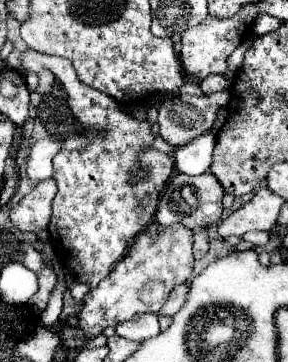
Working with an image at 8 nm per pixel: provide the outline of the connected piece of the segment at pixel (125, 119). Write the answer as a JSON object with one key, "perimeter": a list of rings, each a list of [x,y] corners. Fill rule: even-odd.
{"perimeter":[[[26,50],[20,56],[20,60],[22,60],[22,68],[26,72],[38,74],[44,68],[50,70],[56,76],[56,80],[64,86],[64,90],[68,94],[68,106],[74,112],[74,116],[78,118],[78,122],[84,124],[86,130],[88,128],[100,128],[102,130],[102,134],[84,132],[84,136],[90,138],[90,146],[86,146],[84,150],[74,150],[74,152],[64,150],[64,152],[58,152],[54,156],[54,180],[58,184],[58,194],[52,202],[52,218],[48,224],[50,244],[52,244],[56,256],[62,260],[62,264],[70,272],[74,272],[78,278],[88,282],[90,288],[96,288],[100,284],[100,280],[104,280],[110,274],[114,264],[126,254],[132,240],[152,222],[154,210],[158,206],[160,190],[168,182],[172,168],[174,168],[172,160],[168,154],[162,154],[162,152],[150,148],[154,134],[152,134],[148,122],[134,120],[118,102],[114,102],[114,98],[106,98],[106,94],[98,94],[98,90],[78,82],[78,76],[74,74],[74,68],[70,66],[70,62],[66,58]],[[140,166],[148,168],[150,176],[146,180],[132,182],[130,172],[134,168],[140,168]]]}

